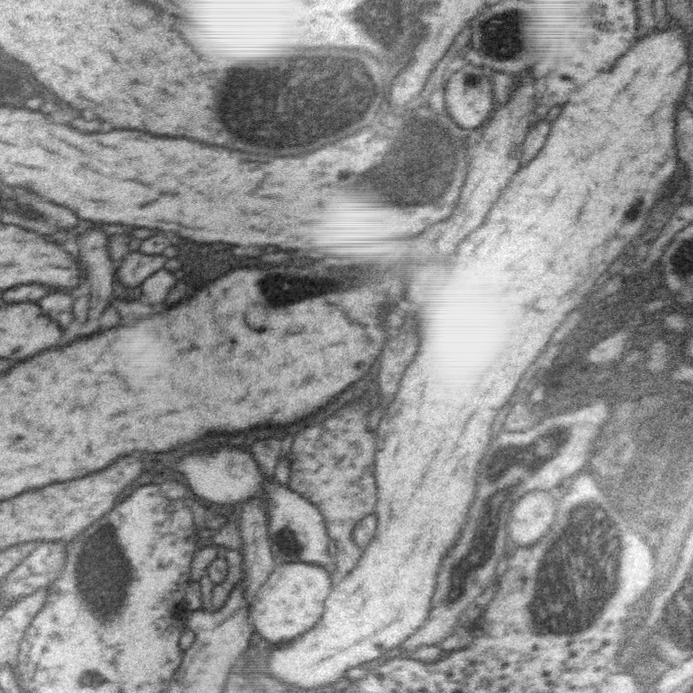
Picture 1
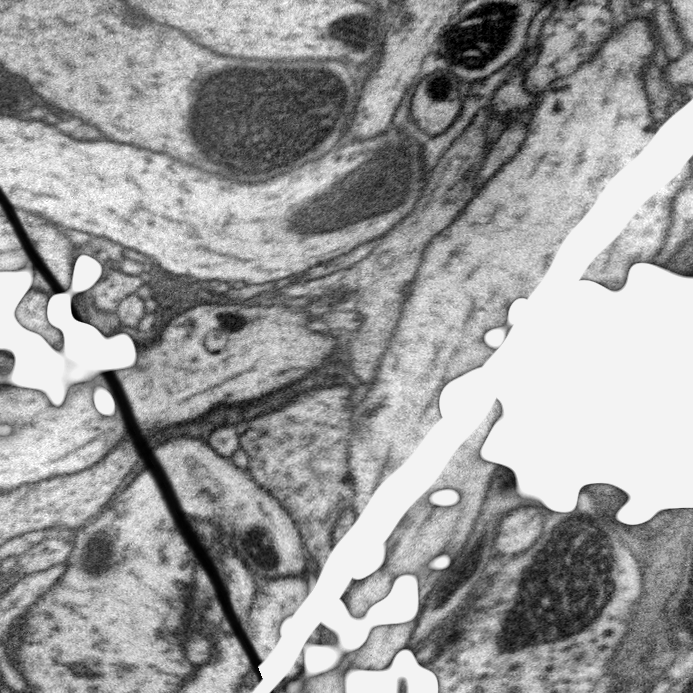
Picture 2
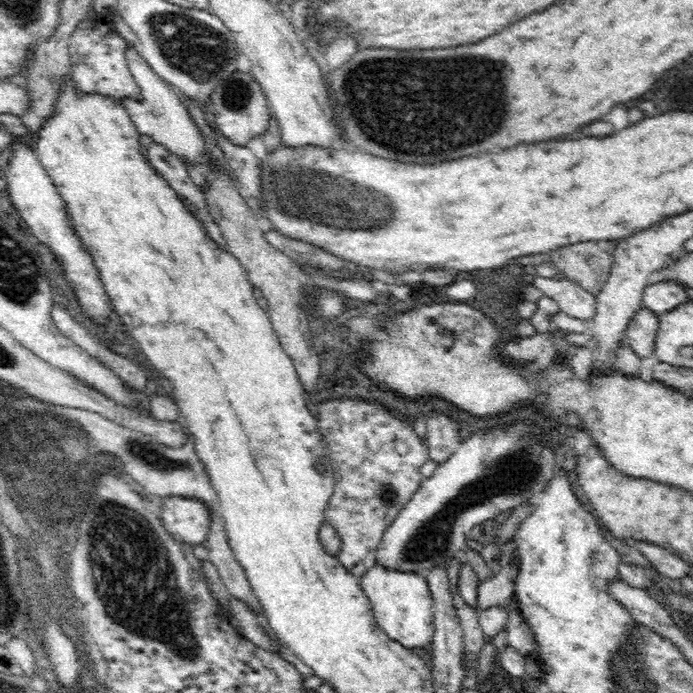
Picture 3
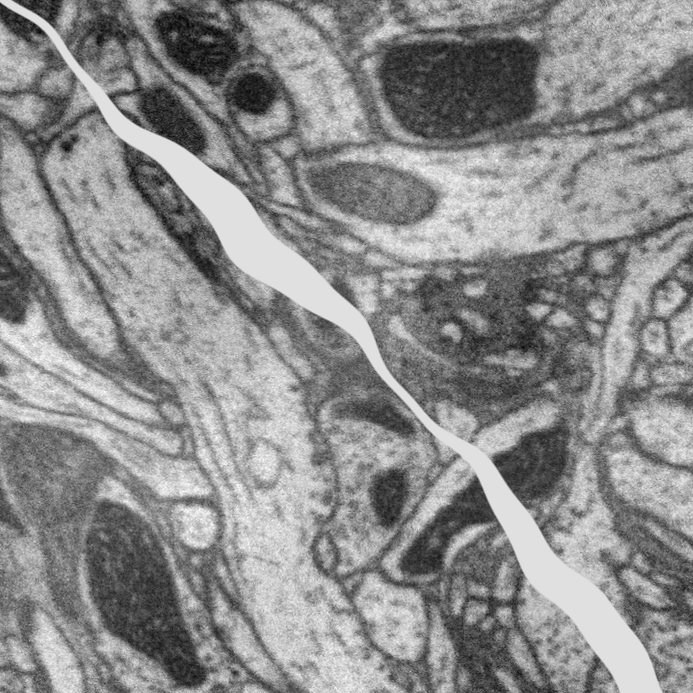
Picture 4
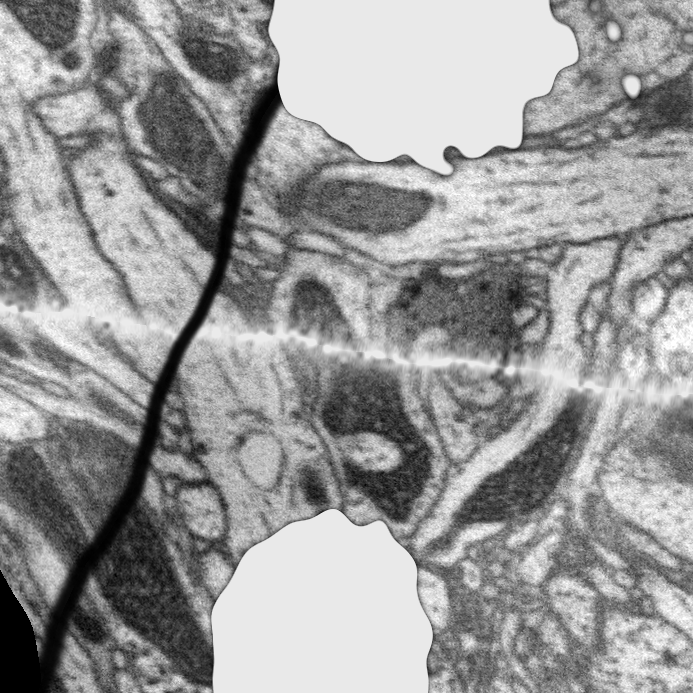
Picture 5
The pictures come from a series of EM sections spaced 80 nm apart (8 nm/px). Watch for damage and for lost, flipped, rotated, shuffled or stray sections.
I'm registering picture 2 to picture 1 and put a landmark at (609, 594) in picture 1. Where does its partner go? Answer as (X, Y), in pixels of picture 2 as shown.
(611, 593)

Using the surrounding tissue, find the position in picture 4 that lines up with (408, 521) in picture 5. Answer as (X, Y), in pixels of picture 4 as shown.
(403, 528)

